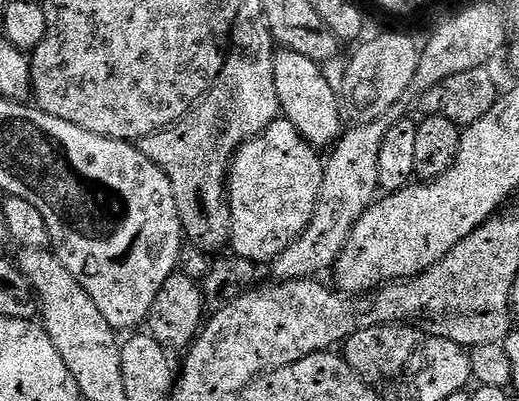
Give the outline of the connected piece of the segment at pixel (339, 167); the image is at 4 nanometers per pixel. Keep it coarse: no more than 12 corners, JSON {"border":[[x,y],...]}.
{"border":[[385,117],[353,125],[323,159],[313,216],[274,280],[330,270],[378,198]]}

